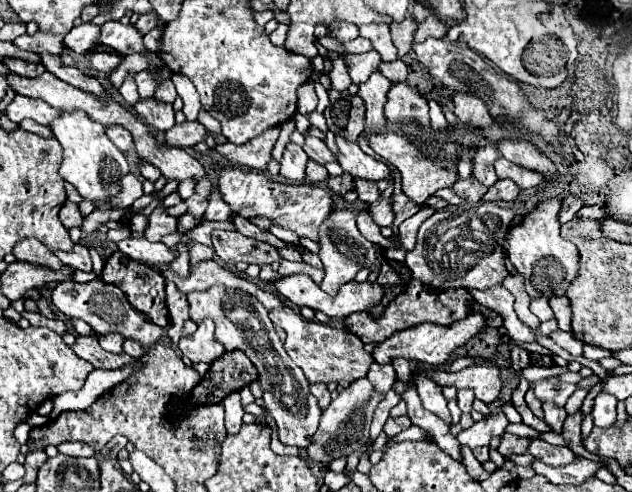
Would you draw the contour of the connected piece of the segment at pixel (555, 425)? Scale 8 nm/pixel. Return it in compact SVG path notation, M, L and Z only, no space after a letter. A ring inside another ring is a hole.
M550 402L544 404L544 420L546 420L546 424L552 428L552 432L562 434L562 424L564 424L566 416L568 416L568 414L564 412L564 408L550 406Z

